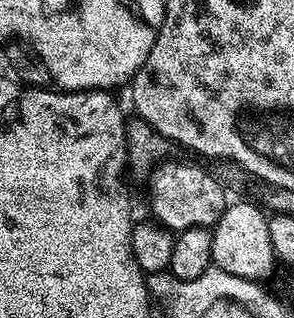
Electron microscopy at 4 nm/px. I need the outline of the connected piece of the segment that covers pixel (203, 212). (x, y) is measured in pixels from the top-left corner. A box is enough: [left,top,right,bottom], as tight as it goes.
[150,163,229,233]

